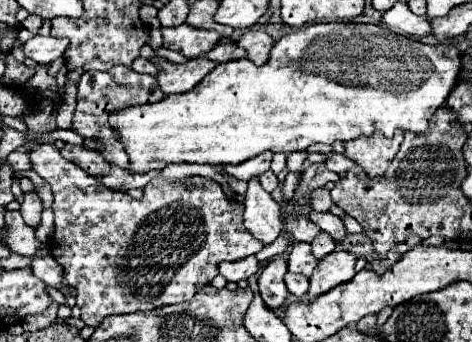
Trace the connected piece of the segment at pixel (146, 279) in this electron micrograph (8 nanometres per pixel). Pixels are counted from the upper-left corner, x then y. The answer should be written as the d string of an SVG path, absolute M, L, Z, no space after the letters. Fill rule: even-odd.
M40 144L36 150L30 152L30 160L32 160L32 168L52 186L54 192L54 234L48 242L50 254L56 258L56 262L62 266L64 270L64 286L76 290L76 306L82 310L82 320L88 326L98 326L106 316L112 314L130 314L136 310L154 310L166 304L180 304L180 302L188 302L202 286L210 284L214 276L218 276L218 266L220 262L226 260L240 260L246 256L256 254L258 250L262 250L262 242L258 242L256 238L252 238L252 234L244 228L244 220L242 220L242 204L238 204L236 200L228 200L220 188L218 182L210 180L210 178L200 178L200 176L192 176L186 180L164 180L164 178L154 178L144 186L144 196L140 200L130 198L126 192L116 192L104 186L98 186L100 180L88 176L80 166L74 166L74 162L68 162L66 158L60 156L60 150L54 144Z

